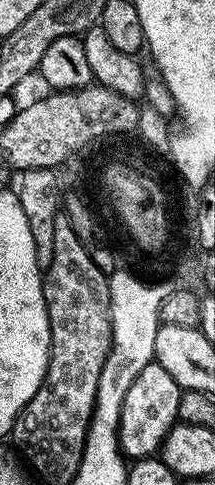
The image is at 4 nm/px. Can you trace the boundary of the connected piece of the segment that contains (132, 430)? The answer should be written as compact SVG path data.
M156 360L149 362L147 368L135 376L135 384L127 388L127 400L123 400L123 412L117 429L121 437L121 453L126 459L152 458L160 451L167 432L178 421L182 393L181 386L171 380L170 374Z

